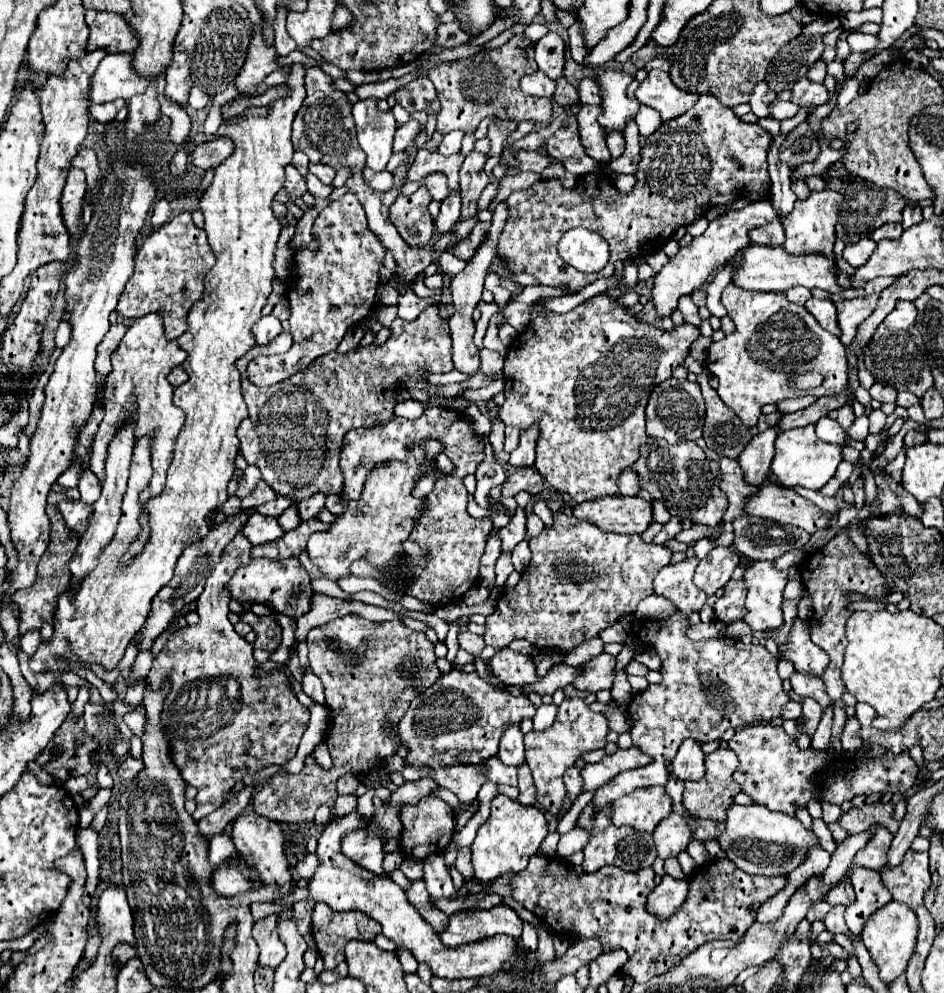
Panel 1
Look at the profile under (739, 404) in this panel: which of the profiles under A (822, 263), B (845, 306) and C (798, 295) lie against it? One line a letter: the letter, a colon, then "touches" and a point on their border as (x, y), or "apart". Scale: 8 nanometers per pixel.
A: touches (753, 289)
B: touches (842, 342)
C: touches (791, 301)

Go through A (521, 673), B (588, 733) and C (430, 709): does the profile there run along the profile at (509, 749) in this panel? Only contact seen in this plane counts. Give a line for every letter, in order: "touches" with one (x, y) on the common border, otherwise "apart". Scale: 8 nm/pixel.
A: apart
B: touches (524, 749)
C: touches (502, 734)

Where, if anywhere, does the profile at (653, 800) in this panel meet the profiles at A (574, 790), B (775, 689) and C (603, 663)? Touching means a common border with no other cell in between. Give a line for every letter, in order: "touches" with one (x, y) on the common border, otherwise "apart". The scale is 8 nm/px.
A: apart
B: touches (637, 789)
C: apart

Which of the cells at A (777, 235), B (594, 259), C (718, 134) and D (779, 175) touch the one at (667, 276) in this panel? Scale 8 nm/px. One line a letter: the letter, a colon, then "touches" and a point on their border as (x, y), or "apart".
A: touches (758, 226)
B: apart
C: touches (760, 199)
D: touches (773, 207)

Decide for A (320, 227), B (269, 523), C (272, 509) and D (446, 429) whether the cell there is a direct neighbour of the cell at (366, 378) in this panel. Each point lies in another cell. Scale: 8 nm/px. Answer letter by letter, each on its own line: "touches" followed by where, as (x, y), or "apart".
A: touches (310, 364)
B: apart
C: touches (288, 497)
D: touches (343, 445)

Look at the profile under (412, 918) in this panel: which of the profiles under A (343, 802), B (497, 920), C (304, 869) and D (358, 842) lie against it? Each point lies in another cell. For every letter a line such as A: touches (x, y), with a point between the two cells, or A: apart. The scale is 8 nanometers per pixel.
A: touches (343, 816)
B: touches (475, 942)
C: touches (318, 865)
D: touches (351, 857)

